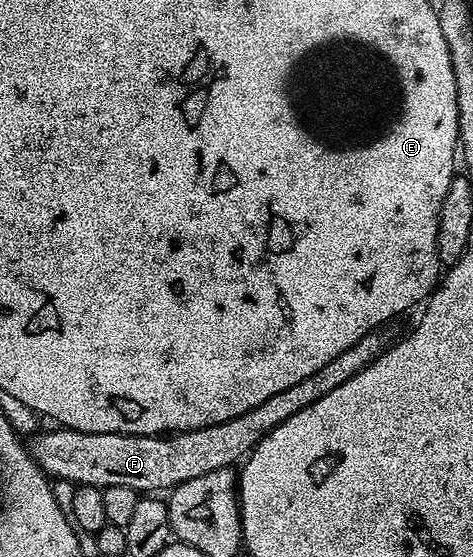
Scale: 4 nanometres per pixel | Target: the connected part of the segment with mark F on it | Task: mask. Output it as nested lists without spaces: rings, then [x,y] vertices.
[[[384,331],[367,333],[358,339],[358,343],[354,343],[354,347],[342,351],[338,359],[330,359],[322,371],[314,371],[314,375],[302,379],[302,383],[294,383],[294,387],[286,387],[286,391],[278,391],[278,395],[270,395],[266,403],[226,423],[185,433],[150,437],[139,437],[133,433],[87,433],[77,429],[52,427],[49,433],[40,431],[31,438],[30,452],[36,460],[36,466],[47,473],[49,478],[70,481],[75,486],[96,485],[99,489],[130,487],[141,495],[152,495],[160,491],[156,489],[171,491],[190,479],[198,479],[202,475],[210,475],[210,471],[227,469],[243,462],[252,448],[268,436],[270,431],[274,431],[274,427],[286,423],[290,415],[298,415],[298,411],[310,407],[310,403],[322,399],[322,395],[334,391],[334,387],[342,387],[346,379],[358,375],[358,371],[381,357],[388,350],[389,344],[390,338]]]

